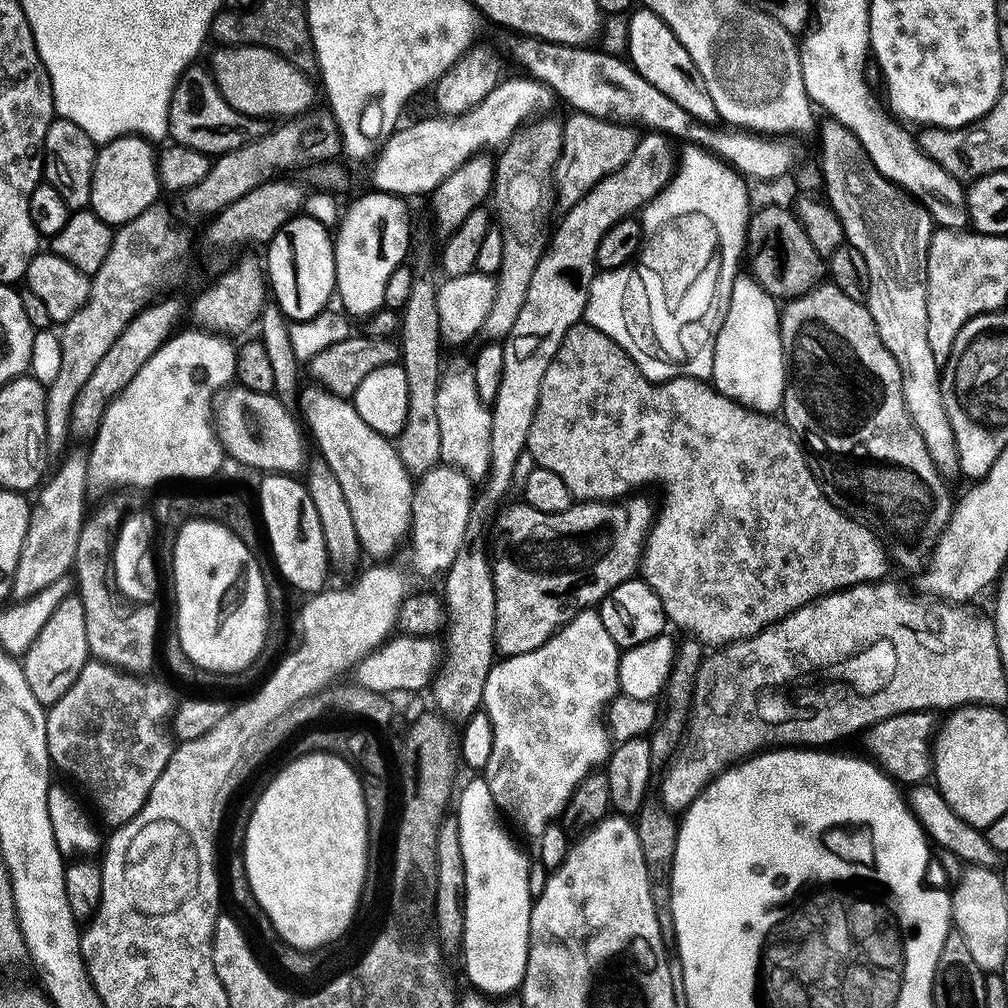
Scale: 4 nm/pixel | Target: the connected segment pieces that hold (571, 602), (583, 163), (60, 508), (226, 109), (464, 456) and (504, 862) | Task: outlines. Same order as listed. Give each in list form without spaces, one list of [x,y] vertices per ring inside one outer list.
[[[644,494],[633,495],[623,502],[576,502],[565,513],[540,513],[525,502],[520,502],[517,508],[512,508],[509,512],[507,510],[501,511],[498,519],[495,521],[495,524],[497,523],[496,548],[500,551],[500,557],[495,557],[492,566],[492,577],[496,587],[496,636],[497,640],[503,645],[501,650],[498,651],[499,655],[504,658],[521,656],[546,646],[546,642],[550,642],[550,638],[556,635],[560,629],[565,628],[576,616],[580,616],[583,612],[601,605],[603,600],[616,587],[620,587],[623,583],[633,579],[641,571],[648,535],[652,533],[652,525],[656,523],[657,515],[657,509],[655,507],[652,509],[651,502],[644,497]]]
[[[572,114],[569,117],[564,124],[564,145],[555,173],[555,199],[564,210],[582,202],[603,180],[622,170],[638,143],[635,127],[593,116]]]
[[[83,451],[74,453],[56,477],[50,480],[39,489],[35,497],[37,500],[32,504],[30,528],[26,530],[26,540],[22,542],[22,554],[18,558],[16,571],[10,576],[10,592],[17,601],[42,594],[42,590],[54,586],[54,582],[69,575],[76,567],[78,538],[82,538],[86,519],[84,503],[90,499],[87,455]]]
[[[193,66],[180,76],[172,95],[168,133],[177,146],[206,153],[213,158],[220,158],[226,153],[237,151],[242,147],[262,139],[270,131],[263,120],[251,119],[238,114],[221,96],[220,88],[213,79],[211,71],[205,67]]]
[[[471,370],[452,372],[443,377],[438,390],[438,423],[442,429],[441,461],[447,467],[465,472],[473,482],[484,482],[492,470],[492,409],[478,394]]]
[[[472,778],[464,789],[461,787],[458,792],[458,804],[460,800],[460,809],[455,809],[455,819],[460,821],[460,837],[462,838],[462,855],[466,857],[466,894],[464,895],[464,931],[462,939],[464,939],[464,968],[468,971],[468,980],[473,984],[471,986],[477,993],[483,994],[488,998],[494,996],[508,996],[511,992],[519,993],[524,987],[524,979],[526,978],[526,966],[530,958],[530,922],[532,921],[532,905],[534,903],[530,894],[530,870],[533,866],[533,861],[528,860],[528,856],[522,849],[516,845],[516,840],[510,833],[504,829],[504,824],[500,821],[502,817],[501,809],[496,807],[496,799],[490,790],[487,779]]]

